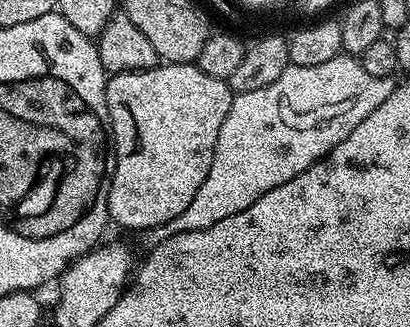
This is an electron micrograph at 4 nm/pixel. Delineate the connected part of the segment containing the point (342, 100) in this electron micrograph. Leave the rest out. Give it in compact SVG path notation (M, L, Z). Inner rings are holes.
M342 53L331 61L323 61L323 65L290 65L271 85L234 94L227 121L223 121L223 129L219 129L219 141L215 141L215 153L211 169L207 169L207 181L199 185L199 193L191 197L191 205L187 205L179 217L163 227L154 227L144 232L143 239L149 245L156 245L181 231L207 229L215 225L215 221L223 221L223 217L235 217L235 213L247 209L247 205L255 205L263 193L291 181L291 177L299 177L299 173L318 163L325 155L330 155L335 145L346 139L351 129L363 121L363 117L379 109L379 105L391 97L394 86L392 78L371 77L371 73L363 69L360 58Z

